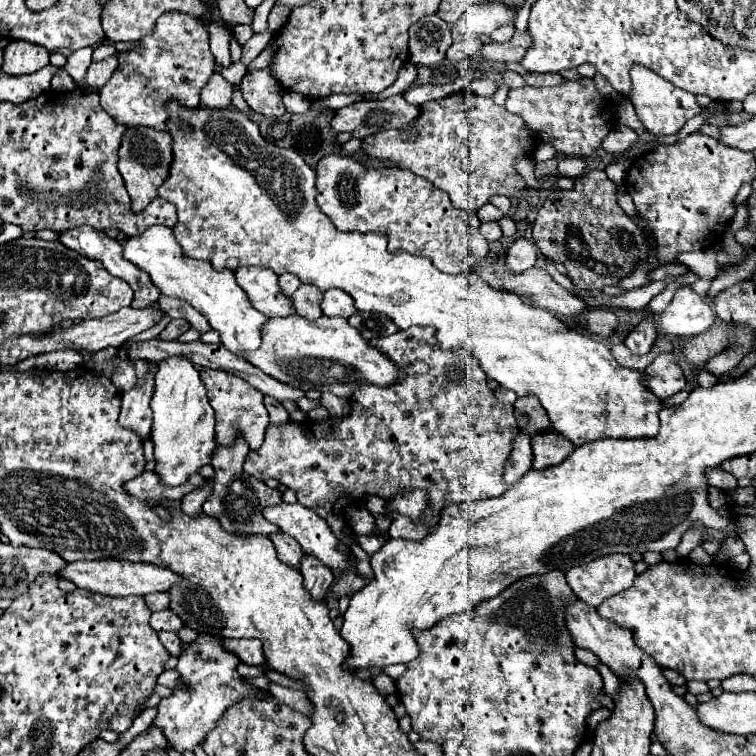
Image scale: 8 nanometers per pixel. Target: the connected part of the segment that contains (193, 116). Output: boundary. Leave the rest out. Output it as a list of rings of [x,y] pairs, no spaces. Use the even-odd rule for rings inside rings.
[[[201,105],[197,109],[183,109],[179,121],[187,123],[191,129],[185,131],[175,121],[165,121],[159,127],[173,137],[173,161],[169,177],[159,187],[159,197],[177,207],[179,221],[173,227],[173,235],[185,255],[207,259],[217,269],[235,271],[237,267],[259,265],[273,269],[277,275],[293,273],[301,283],[311,283],[321,291],[341,289],[353,297],[359,311],[385,313],[399,329],[433,325],[443,349],[465,345],[479,359],[489,379],[515,391],[517,397],[535,395],[557,433],[567,437],[573,445],[605,437],[647,439],[657,435],[661,401],[653,401],[653,393],[643,385],[645,373],[621,367],[603,343],[575,329],[567,329],[553,313],[523,303],[519,295],[491,289],[475,273],[441,273],[425,257],[409,253],[391,255],[385,235],[339,231],[315,203],[315,171],[295,151],[265,141],[257,123],[251,121],[247,113],[229,107],[211,109]]]

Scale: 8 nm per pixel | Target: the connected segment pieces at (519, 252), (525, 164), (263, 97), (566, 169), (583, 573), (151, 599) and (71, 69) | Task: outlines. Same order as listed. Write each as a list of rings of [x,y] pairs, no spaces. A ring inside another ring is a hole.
[[[525,237],[515,239],[515,243],[507,251],[507,265],[511,267],[511,271],[523,273],[531,269],[535,263],[537,263],[537,247]]]
[[[519,157],[517,161],[515,161],[515,165],[513,165],[513,169],[523,177],[523,181],[527,183],[527,187],[529,188],[537,188],[543,190],[549,190],[554,186],[554,183],[548,182],[541,182],[537,181],[537,178],[534,175],[534,161],[531,161],[531,157]]]
[[[269,69],[247,73],[239,89],[251,111],[261,113],[265,117],[281,117],[285,113],[285,105],[279,95],[281,85],[271,77]]]
[[[563,157],[559,161],[559,173],[563,177],[571,177],[571,179],[581,177],[583,171],[585,171],[585,167],[587,167],[587,163],[581,157]]]
[[[613,553],[587,565],[573,567],[565,573],[565,577],[581,601],[589,603],[591,607],[599,607],[605,599],[633,585],[635,569],[629,555]]]
[[[153,593],[153,595],[145,595],[143,599],[151,611],[163,611],[169,607],[169,595],[167,593]]]
[[[79,49],[79,51],[75,51],[75,53],[71,53],[71,55],[67,57],[65,71],[67,71],[69,75],[73,75],[73,79],[75,79],[75,83],[77,83],[79,87],[83,85],[85,73],[87,73],[91,61],[93,61],[91,55],[93,55],[93,49]]]

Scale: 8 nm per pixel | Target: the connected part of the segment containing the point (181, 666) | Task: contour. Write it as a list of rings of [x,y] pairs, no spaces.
[[[199,635],[199,639],[195,643],[183,645],[183,653],[179,657],[177,671],[181,673],[187,687],[173,689],[173,695],[169,699],[161,699],[161,703],[157,705],[159,713],[151,727],[159,727],[165,733],[169,745],[177,751],[185,751],[185,749],[193,751],[197,745],[203,745],[205,735],[217,725],[217,721],[225,713],[225,709],[229,709],[231,705],[241,701],[245,695],[249,695],[249,697],[267,695],[267,693],[243,683],[241,675],[237,673],[237,665],[239,665],[239,659],[233,653],[227,653],[221,647],[221,641],[217,637]]]

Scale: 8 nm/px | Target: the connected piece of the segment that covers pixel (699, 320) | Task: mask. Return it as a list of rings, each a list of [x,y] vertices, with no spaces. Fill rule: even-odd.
[[[681,287],[671,305],[659,315],[659,325],[669,335],[689,337],[709,329],[715,319],[715,313],[703,297],[691,291],[691,287]]]

